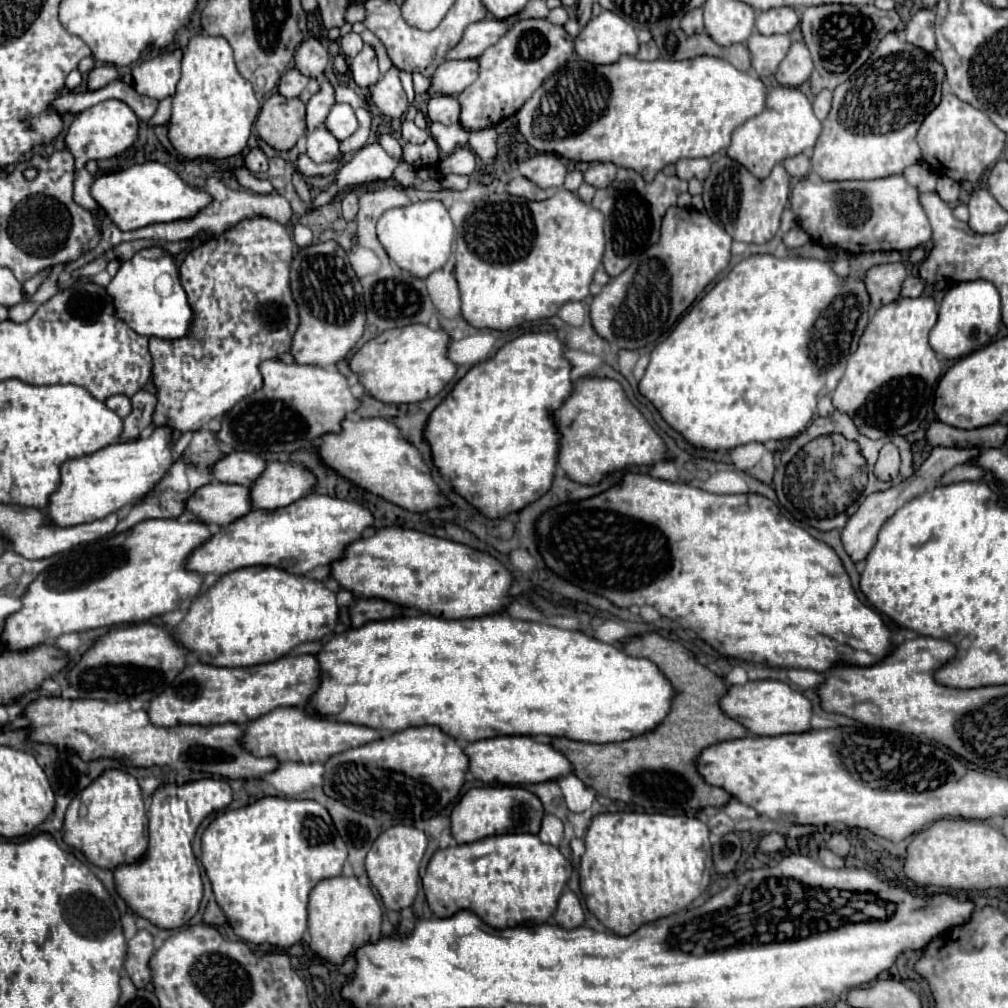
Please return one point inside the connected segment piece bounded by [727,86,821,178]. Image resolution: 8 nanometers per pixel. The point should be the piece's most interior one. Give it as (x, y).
(787, 127)

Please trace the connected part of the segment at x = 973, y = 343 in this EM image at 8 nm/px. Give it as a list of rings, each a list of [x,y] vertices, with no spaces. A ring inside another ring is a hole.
[[[987,280],[961,282],[945,292],[939,306],[939,320],[929,332],[929,344],[943,358],[957,360],[983,348],[999,332],[999,322],[1001,302],[997,288]]]

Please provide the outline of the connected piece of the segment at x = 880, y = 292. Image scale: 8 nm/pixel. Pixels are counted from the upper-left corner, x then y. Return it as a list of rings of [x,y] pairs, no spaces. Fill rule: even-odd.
[[[903,262],[873,266],[865,276],[865,284],[867,284],[867,292],[871,296],[871,304],[875,308],[881,308],[881,306],[897,300],[901,286],[903,286],[903,280],[907,276],[909,276],[909,270]]]

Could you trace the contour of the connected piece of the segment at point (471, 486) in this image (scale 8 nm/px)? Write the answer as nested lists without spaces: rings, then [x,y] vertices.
[[[551,332],[523,334],[507,342],[491,360],[479,364],[485,368],[471,368],[429,416],[425,438],[431,444],[435,466],[443,476],[451,478],[457,494],[489,518],[523,510],[547,494],[553,484],[561,448],[561,434],[553,414],[573,392],[571,364],[563,352],[565,344]]]

